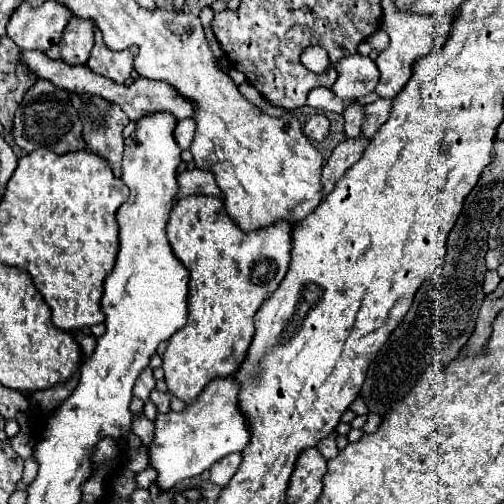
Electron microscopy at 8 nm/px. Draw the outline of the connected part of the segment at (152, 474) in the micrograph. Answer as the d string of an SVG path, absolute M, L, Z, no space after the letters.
M148 467L148 469L144 469L142 473L138 473L134 481L136 481L136 487L140 487L140 489L148 489L150 483L152 483L154 479L156 479L156 471Z

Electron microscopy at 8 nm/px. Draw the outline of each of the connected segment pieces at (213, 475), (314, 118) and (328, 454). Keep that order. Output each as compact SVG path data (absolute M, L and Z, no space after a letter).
M240 453L226 455L222 461L218 461L218 463L212 465L212 469L210 469L210 479L212 479L216 485L224 487L224 485L230 481L230 477L236 473L236 469L238 469L240 463L242 463L242 455L240 455Z
M316 113L316 115L310 115L308 117L308 121L306 121L306 125L304 125L302 131L312 141L324 141L326 135L328 135L328 127L330 127L328 119L324 115Z
M330 433L328 437L324 437L324 439L318 443L318 451L322 453L324 459L332 459L332 457L338 453L338 447L336 447L336 433Z

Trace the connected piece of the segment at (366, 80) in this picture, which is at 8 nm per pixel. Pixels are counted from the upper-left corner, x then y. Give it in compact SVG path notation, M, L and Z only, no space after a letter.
M360 53L348 55L336 63L338 79L332 85L332 91L340 99L358 99L374 91L380 79L380 71L370 57Z

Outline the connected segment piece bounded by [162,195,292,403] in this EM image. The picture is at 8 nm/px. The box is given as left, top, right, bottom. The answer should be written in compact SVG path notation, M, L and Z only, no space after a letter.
M190 195L176 201L176 205L170 211L168 221L168 239L174 249L174 255L184 263L184 267L190 271L190 293L188 293L188 321L186 325L176 331L170 337L170 345L164 353L164 377L168 383L168 389L172 395L180 397L184 403L194 401L202 389L216 377L230 377L238 363L246 357L246 347L250 345L250 339L254 335L252 317L280 285L288 271L290 261L290 223L278 221L272 227L262 227L256 231L242 231L224 209L224 201L220 197L210 195Z

